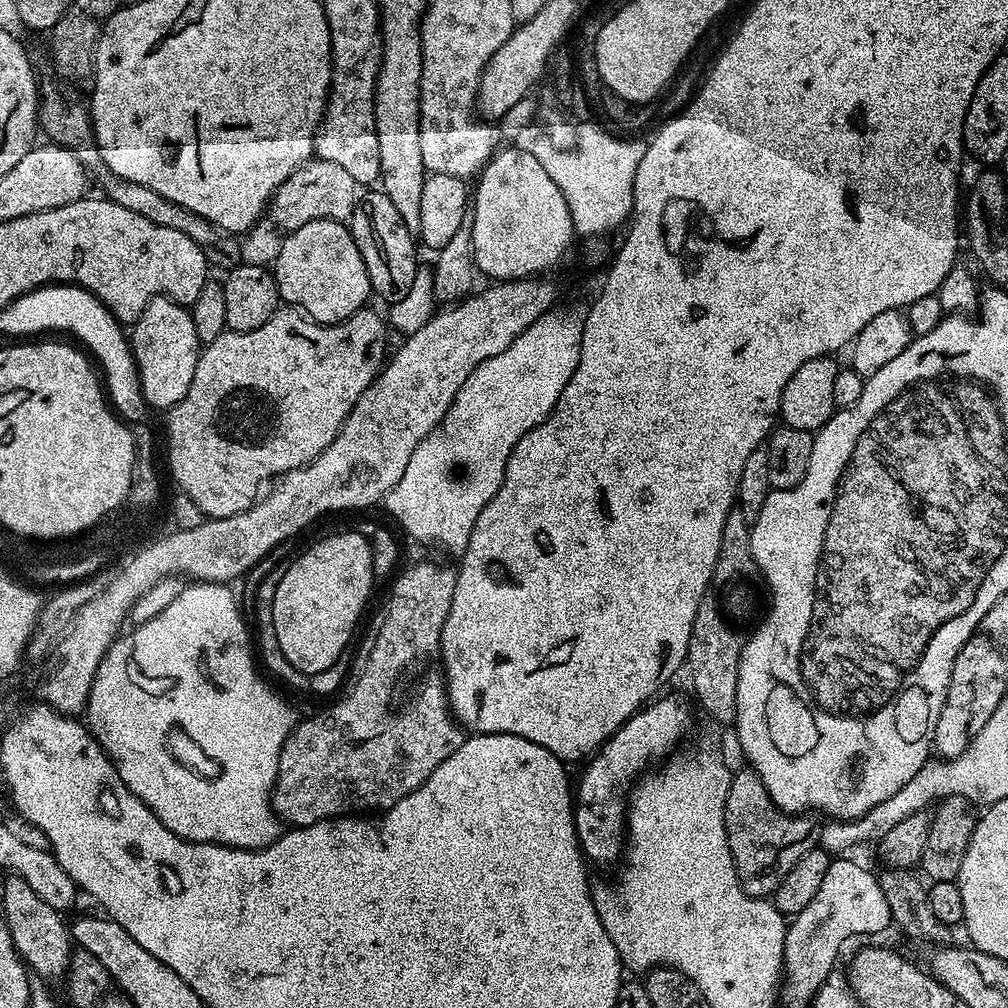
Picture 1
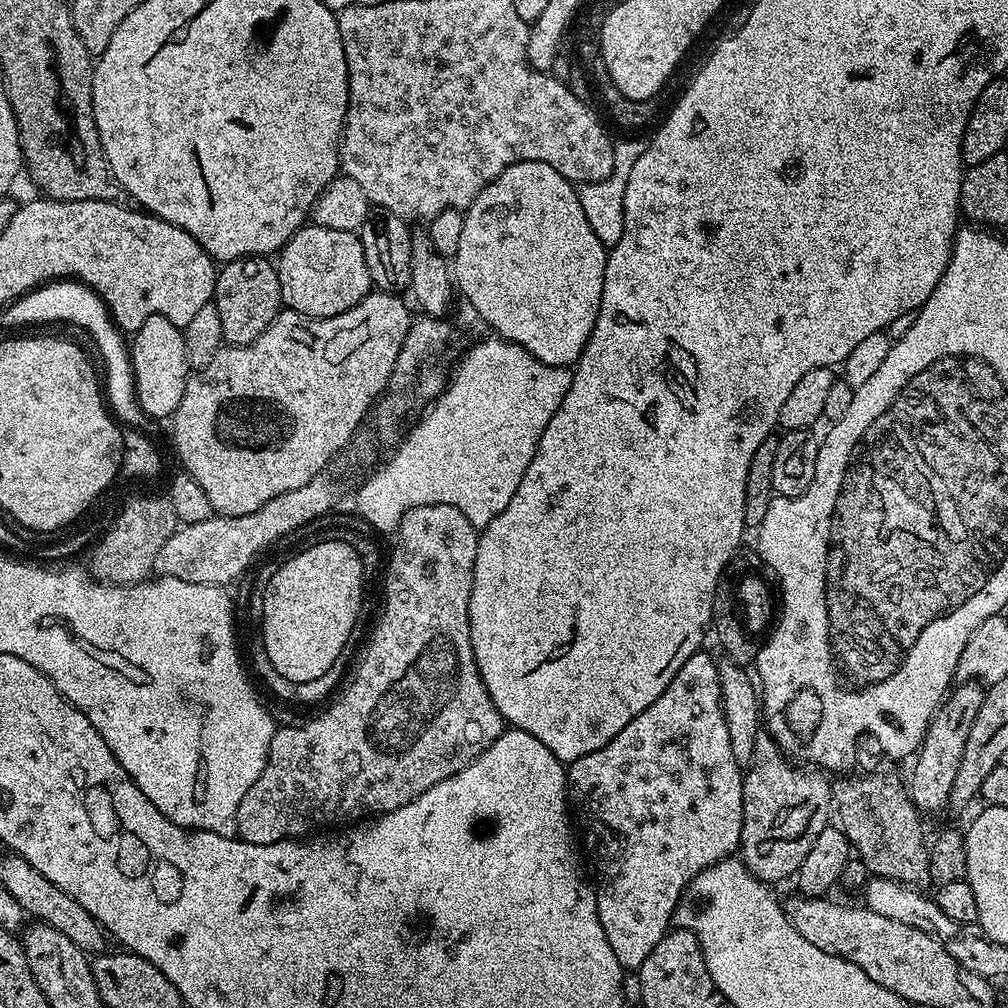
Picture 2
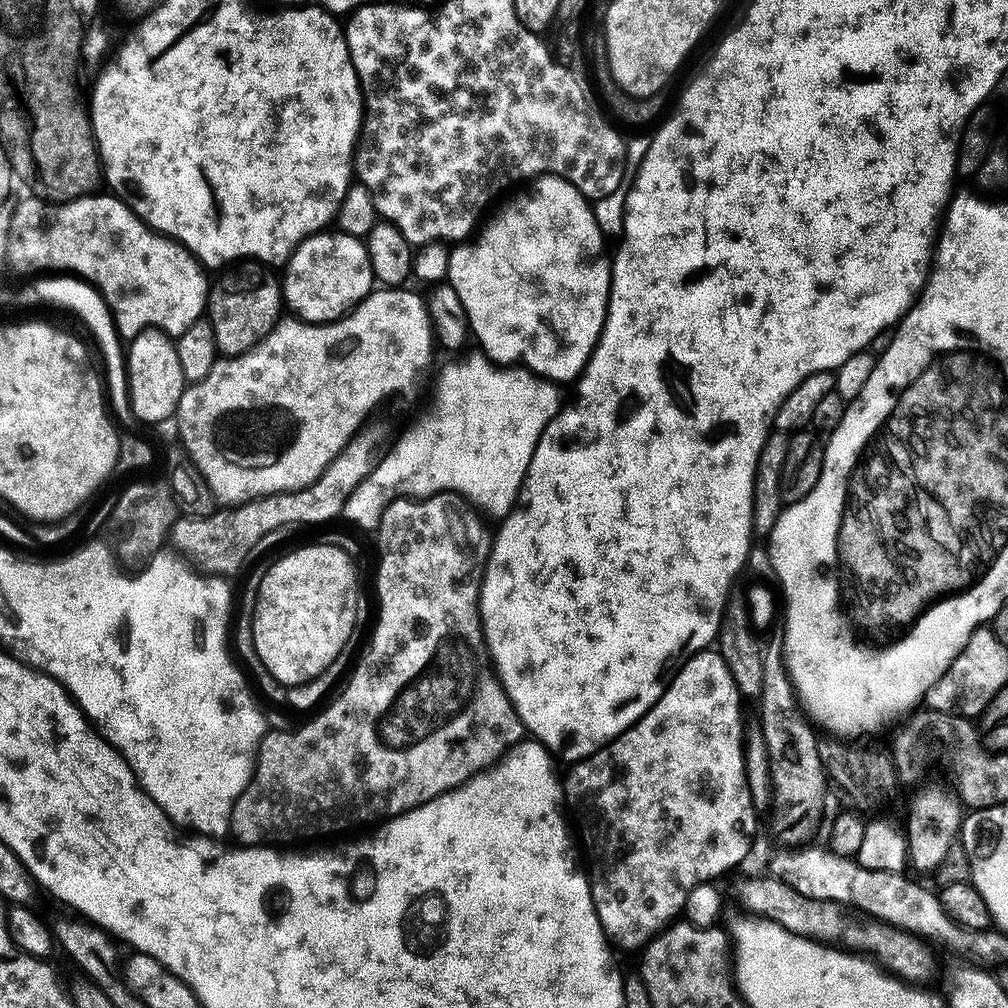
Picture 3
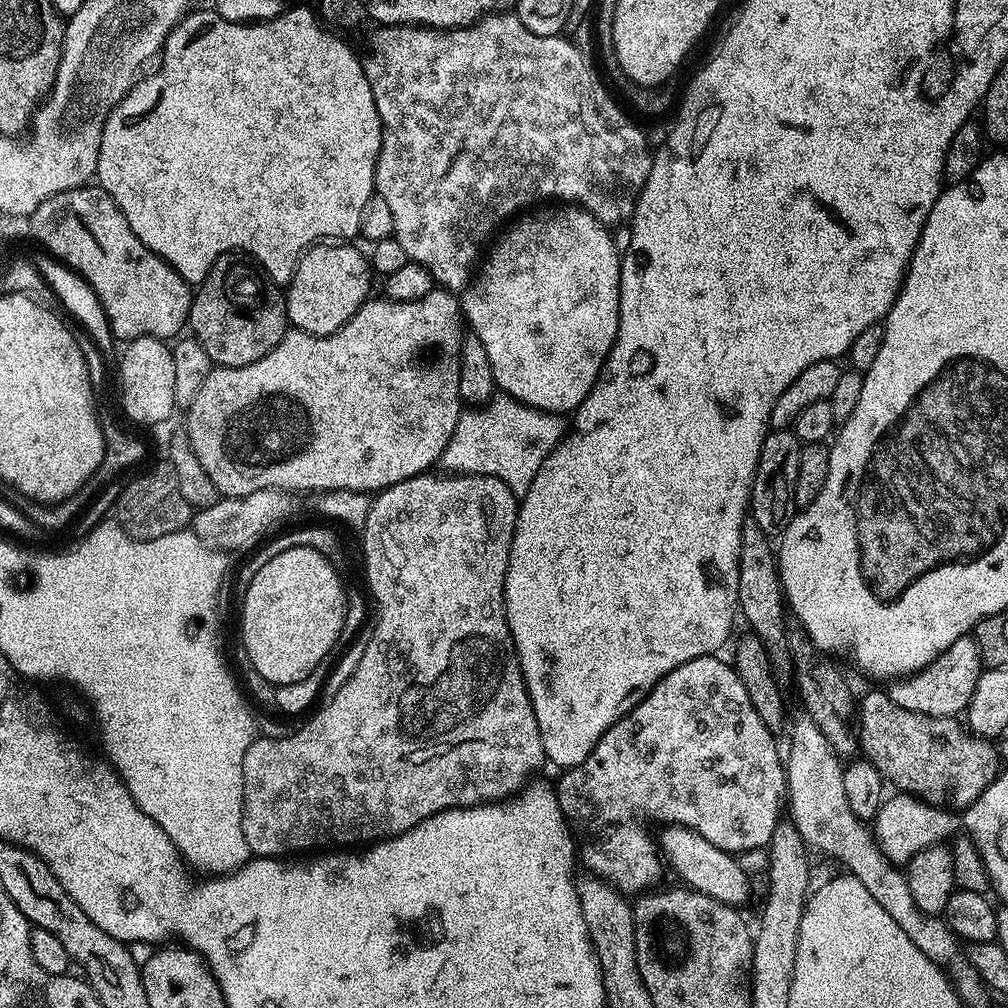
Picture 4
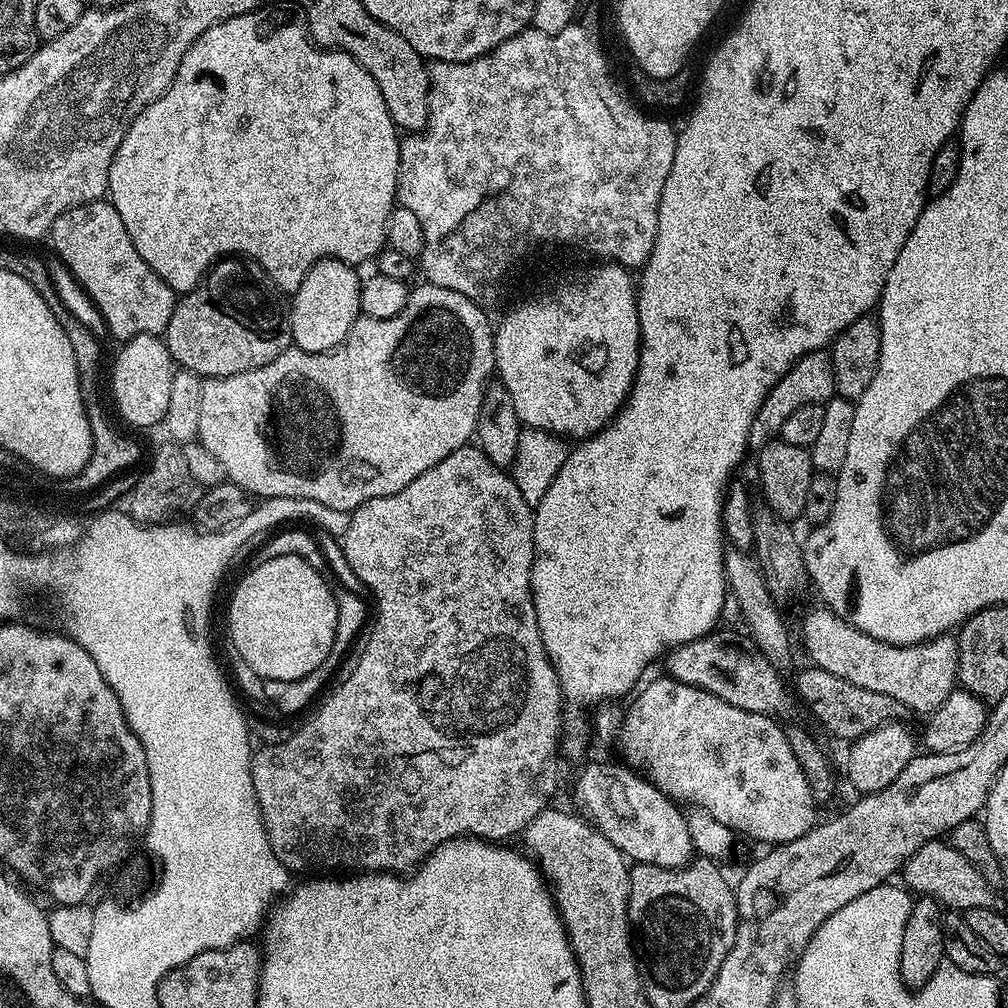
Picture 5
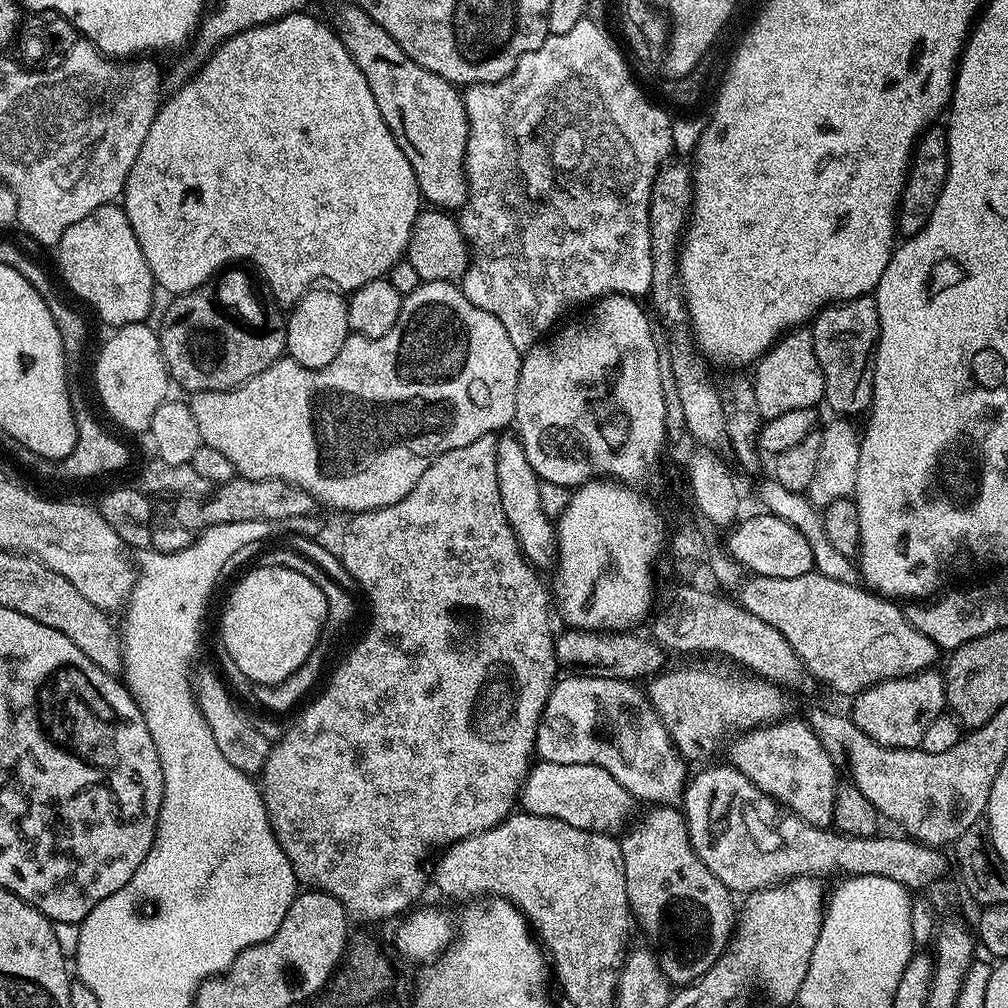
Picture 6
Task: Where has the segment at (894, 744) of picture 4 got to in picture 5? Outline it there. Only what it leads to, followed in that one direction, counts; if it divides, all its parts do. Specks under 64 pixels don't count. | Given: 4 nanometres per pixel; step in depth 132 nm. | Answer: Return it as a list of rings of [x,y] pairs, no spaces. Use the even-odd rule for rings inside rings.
[[[807,666],[796,676],[794,688],[799,699],[816,715],[824,728],[829,728],[844,742],[851,742],[874,730],[880,724],[896,722],[905,715],[906,709],[902,702],[894,698],[886,698],[886,694],[874,694],[874,690],[862,690],[862,686],[854,686],[854,682],[846,682],[846,678],[838,678],[826,670],[815,666]]]

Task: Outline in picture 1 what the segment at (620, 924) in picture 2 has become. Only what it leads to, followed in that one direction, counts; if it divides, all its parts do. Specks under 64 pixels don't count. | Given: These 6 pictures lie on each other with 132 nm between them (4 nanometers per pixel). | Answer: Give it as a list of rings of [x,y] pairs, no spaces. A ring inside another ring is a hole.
[[[676,696],[660,699],[645,704],[601,744],[604,753],[600,760],[594,761],[592,768],[588,768],[588,776],[575,785],[576,839],[589,861],[612,864],[621,859],[626,848],[626,789],[637,777],[647,773],[655,765],[652,764],[655,760],[671,757],[677,751],[676,743],[687,734],[692,724],[692,712],[686,701]]]

